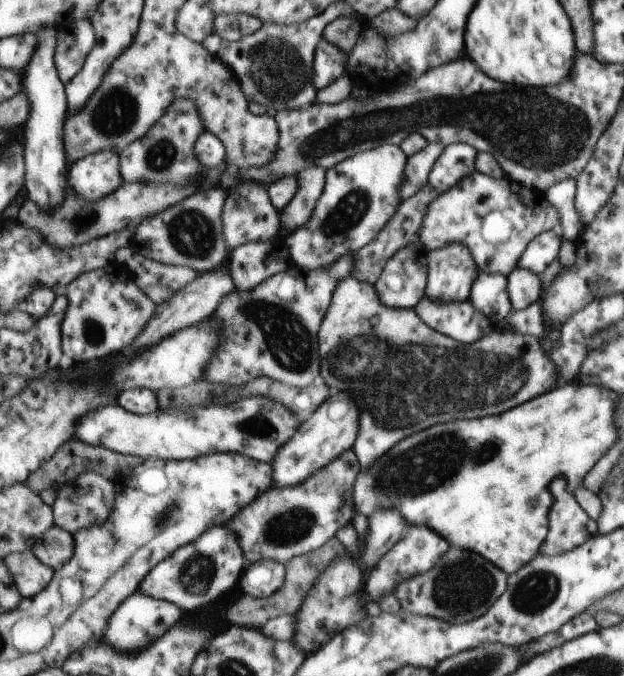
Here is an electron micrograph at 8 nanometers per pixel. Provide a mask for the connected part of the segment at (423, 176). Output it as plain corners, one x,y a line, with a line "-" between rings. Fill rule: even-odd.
432,142
420,154
408,157
407,177
404,178
404,186
400,186
400,198
410,198
427,183
432,167
444,148
446,145
442,142

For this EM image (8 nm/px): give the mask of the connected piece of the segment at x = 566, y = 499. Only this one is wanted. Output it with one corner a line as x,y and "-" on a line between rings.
564,479
551,483
551,493
554,502
548,512
550,532
540,551
550,557
570,552
599,534
597,521
582,510

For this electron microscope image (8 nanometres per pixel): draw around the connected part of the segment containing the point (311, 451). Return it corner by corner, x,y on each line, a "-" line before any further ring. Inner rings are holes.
334,394
319,407
298,430
298,434
278,454
274,462
276,486
291,488
312,479
314,474
326,469
340,454
352,449
360,432
360,408
346,394

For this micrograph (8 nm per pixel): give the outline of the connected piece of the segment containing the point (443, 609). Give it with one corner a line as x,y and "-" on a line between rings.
450,545
444,558
432,570
396,584
393,595
400,602
401,610
410,614
466,624
488,612
492,604
507,592
508,575
477,552

